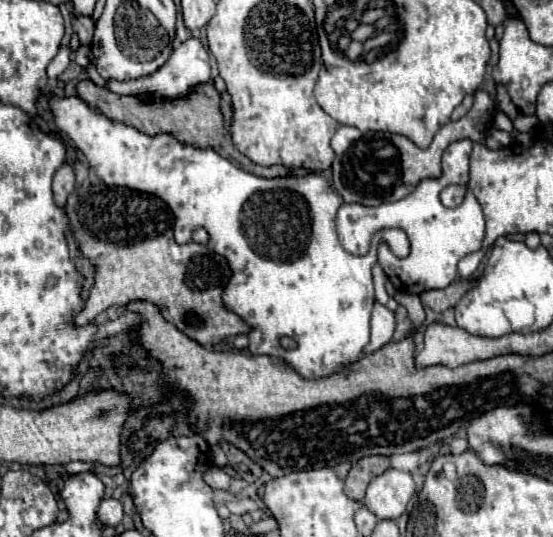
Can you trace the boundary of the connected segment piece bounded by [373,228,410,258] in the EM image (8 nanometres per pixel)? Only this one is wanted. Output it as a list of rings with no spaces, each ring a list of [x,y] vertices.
[[[388,228],[388,230],[382,230],[380,234],[374,234],[373,237],[380,237],[380,240],[384,240],[394,252],[394,256],[398,258],[406,258],[410,254],[410,240],[406,232],[400,228]]]

